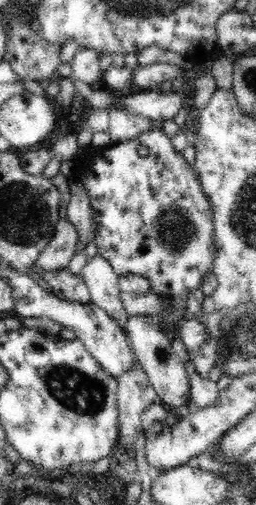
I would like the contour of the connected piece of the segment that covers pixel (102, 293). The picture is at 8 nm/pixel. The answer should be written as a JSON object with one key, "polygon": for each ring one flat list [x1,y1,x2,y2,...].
{"polygon":[[97,253,97,255,89,259,89,262,87,262,87,265,83,267,81,277,84,280,84,283,87,285,87,288,89,289,92,303,103,308,107,312,107,314,109,314,109,316,113,317,113,320,115,320,115,322,119,324,119,328,121,328,121,330,123,330,123,332,126,333,126,337,128,337,128,341,130,341,131,343,131,340,129,340,129,336,127,336,127,332,126,332,127,331,126,325,127,325,127,321,129,321,130,316,126,312,126,309,123,307,123,304,120,298,121,289,119,286,118,276,115,274,115,271,113,270,113,267,110,265,110,262,108,261,108,259,102,257,102,255]]}

